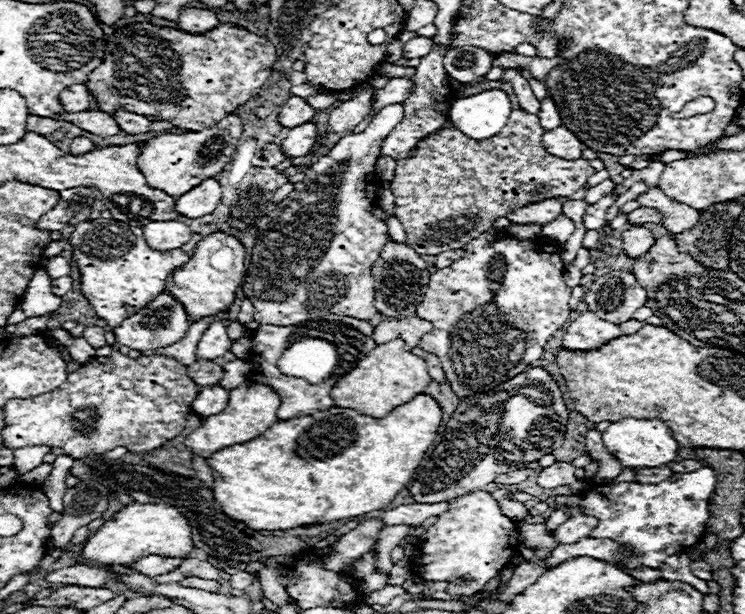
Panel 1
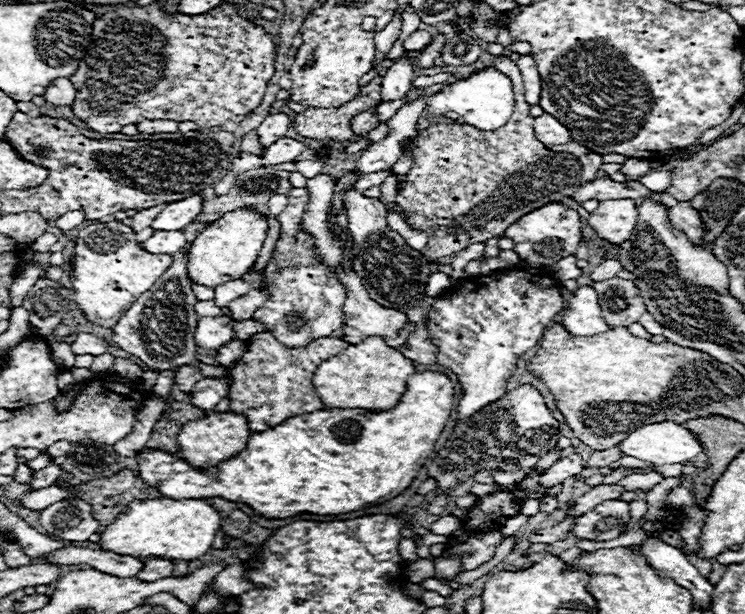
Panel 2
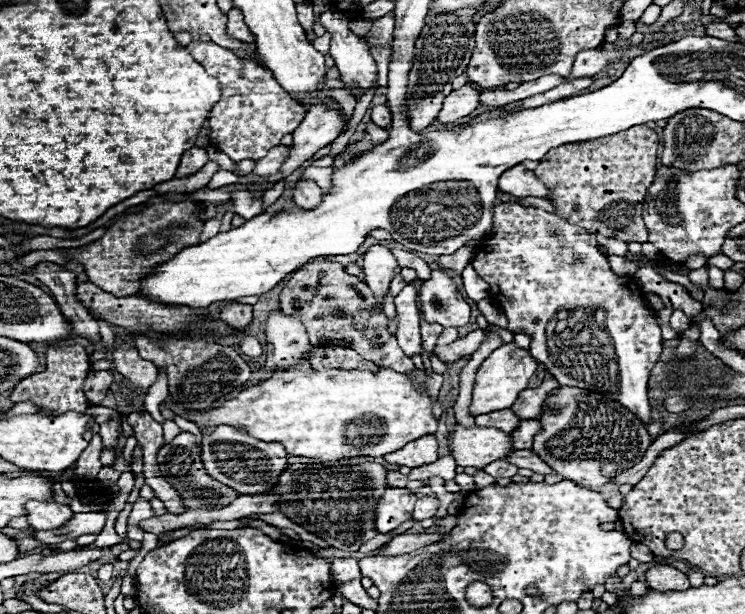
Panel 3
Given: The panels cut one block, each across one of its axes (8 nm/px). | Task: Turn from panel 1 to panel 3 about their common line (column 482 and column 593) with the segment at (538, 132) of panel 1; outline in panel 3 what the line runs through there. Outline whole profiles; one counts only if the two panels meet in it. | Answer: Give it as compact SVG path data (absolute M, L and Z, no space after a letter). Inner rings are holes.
M648 126L628 128L602 140L562 144L550 150L534 174L550 188L556 214L588 232L624 242L646 242L642 206L658 164L658 134Z

